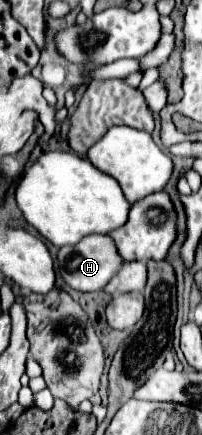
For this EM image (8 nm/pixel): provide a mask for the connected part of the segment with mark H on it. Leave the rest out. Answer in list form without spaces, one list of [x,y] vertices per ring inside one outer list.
[[[91,234],[79,240],[75,246],[63,246],[59,248],[55,260],[57,274],[79,292],[103,290],[103,284],[107,284],[107,280],[111,280],[111,276],[119,270],[119,264],[123,264],[123,258],[119,252],[115,252],[115,244],[107,234]]]

